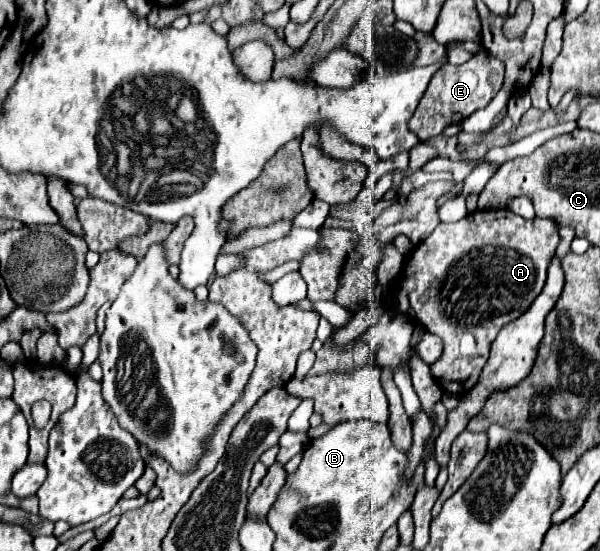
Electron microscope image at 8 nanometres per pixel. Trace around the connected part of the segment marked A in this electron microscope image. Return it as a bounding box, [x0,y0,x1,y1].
[391,208,559,394]

